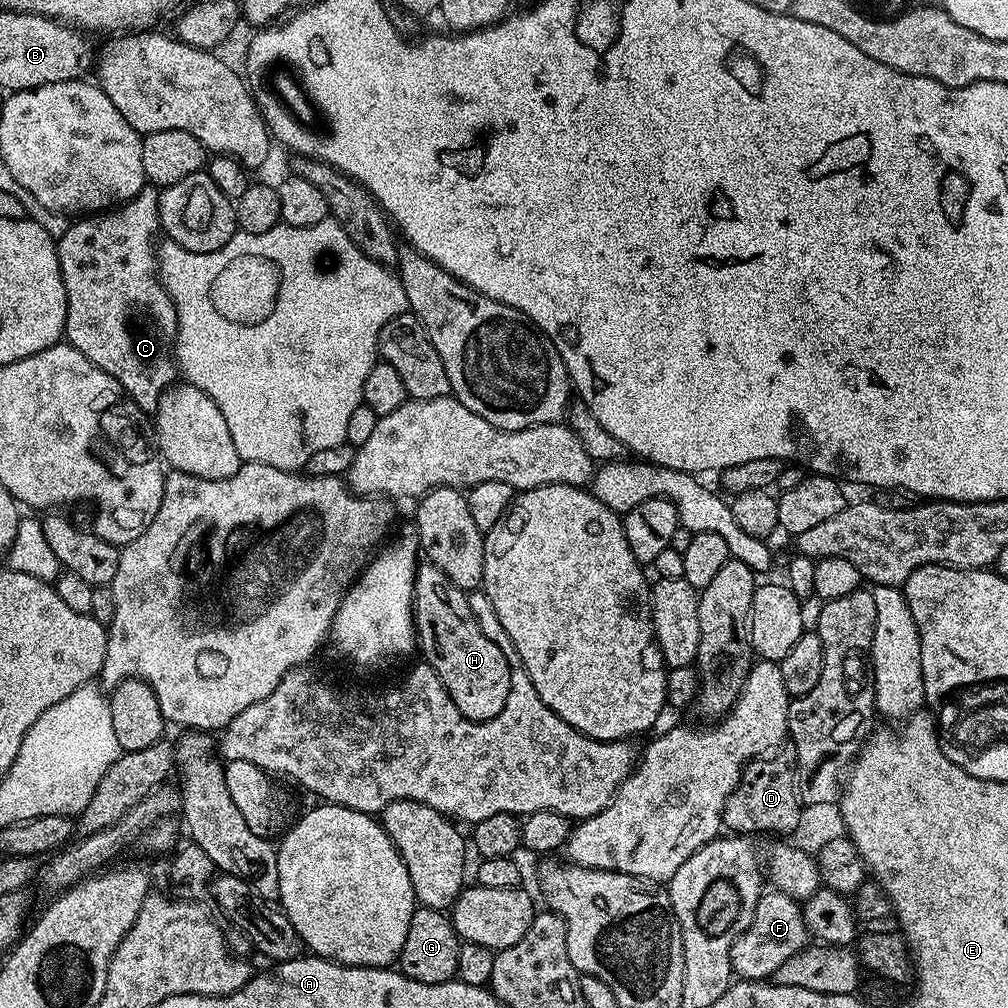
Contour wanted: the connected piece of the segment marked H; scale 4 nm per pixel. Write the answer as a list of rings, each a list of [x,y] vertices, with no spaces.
[[[421,563],[416,569],[412,611],[419,651],[424,651],[423,659],[435,670],[454,706],[458,706],[467,720],[489,720],[497,716],[510,694],[510,666],[502,650],[482,634],[465,589],[454,586],[436,564]]]

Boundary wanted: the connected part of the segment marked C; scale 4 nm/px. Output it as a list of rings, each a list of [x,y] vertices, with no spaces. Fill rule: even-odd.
[[[145,186],[133,200],[126,204],[113,207],[111,210],[105,210],[99,214],[88,214],[77,222],[69,223],[68,229],[58,239],[56,245],[56,253],[58,254],[58,262],[62,270],[62,278],[66,286],[66,326],[64,327],[64,336],[67,343],[73,348],[77,348],[82,354],[86,354],[86,358],[90,358],[90,362],[94,362],[94,366],[98,366],[102,370],[106,370],[106,374],[110,374],[110,378],[114,378],[121,386],[124,387],[125,394],[130,397],[137,406],[139,406],[145,414],[155,413],[160,396],[163,395],[168,388],[173,387],[178,380],[178,365],[174,359],[174,341],[176,338],[176,307],[170,298],[170,294],[160,283],[157,267],[157,245],[152,245],[152,235],[158,232],[158,217],[160,215],[160,198],[157,189],[152,186]]]

